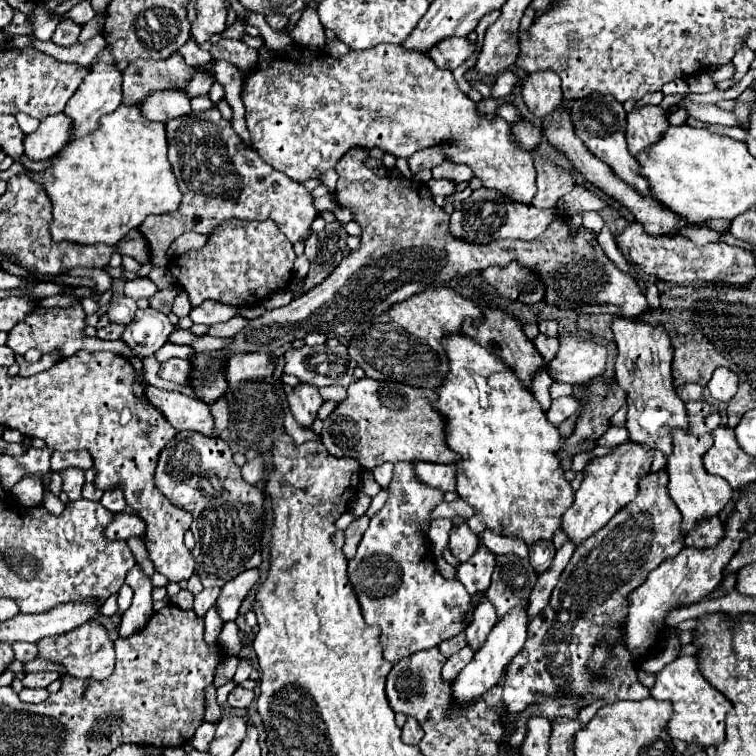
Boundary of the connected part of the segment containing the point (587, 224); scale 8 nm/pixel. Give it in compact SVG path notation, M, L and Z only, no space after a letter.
M596 211L579 212L582 216L583 226L591 231L597 237L605 224L603 218Z

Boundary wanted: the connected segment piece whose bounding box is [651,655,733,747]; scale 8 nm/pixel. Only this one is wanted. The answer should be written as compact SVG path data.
M683 655L665 665L665 669L657 673L657 681L651 687L651 697L669 699L673 703L675 713L667 723L671 737L681 739L685 743L699 743L703 747L719 745L723 741L725 715L733 709L733 705L723 693L717 693L717 689L701 675L697 655Z

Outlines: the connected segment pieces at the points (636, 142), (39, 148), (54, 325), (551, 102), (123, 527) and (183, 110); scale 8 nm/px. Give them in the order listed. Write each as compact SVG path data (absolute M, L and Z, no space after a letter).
M641 107L633 109L627 115L627 143L633 157L655 145L665 129L669 127L669 121L665 117L665 111L661 107Z
M65 113L45 117L35 133L25 135L25 155L31 161L41 161L57 155L69 139L69 127L71 121Z
M75 303L67 309L63 309L63 307L35 309L35 313L31 313L31 317L27 317L27 321L21 321L19 325L15 325L15 329L9 331L7 345L19 355L25 355L25 351L37 347L43 353L53 353L55 349L59 349L61 357L69 357L71 353L77 353L79 349L87 349L91 353L93 351L111 351L111 353L117 353L117 355L127 357L127 359L137 359L133 349L123 339L103 341L103 339L97 339L97 337L87 337L83 333L83 327L85 327L85 313L83 313L79 303Z
M539 71L527 75L523 81L523 101L535 117L547 117L565 101L561 93L561 81L551 71Z
M117 513L115 521L105 529L105 535L111 539L129 539L133 535L145 535L145 523L133 513Z
M167 91L155 93L155 97L147 97L143 105L139 105L143 115L151 121L169 121L175 117L185 117L191 113L189 97L183 91Z

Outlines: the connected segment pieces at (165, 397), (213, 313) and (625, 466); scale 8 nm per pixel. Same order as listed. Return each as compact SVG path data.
M149 387L147 397L163 411L163 415L171 421L171 425L175 425L177 431L199 431L203 435L211 435L215 431L209 405L201 399L157 387Z
M203 301L201 305L193 307L191 313L191 319L193 323L203 323L203 325L215 325L223 319L223 305L221 301Z
M633 441L619 445L615 453L593 459L585 467L585 479L581 481L581 487L575 493L575 501L565 511L561 521L561 527L567 533L569 541L581 545L587 537L591 537L595 531L605 527L609 519L637 495L639 477L643 477L643 473L649 471L651 459L653 459L653 449L643 449L643 445L635 445Z

